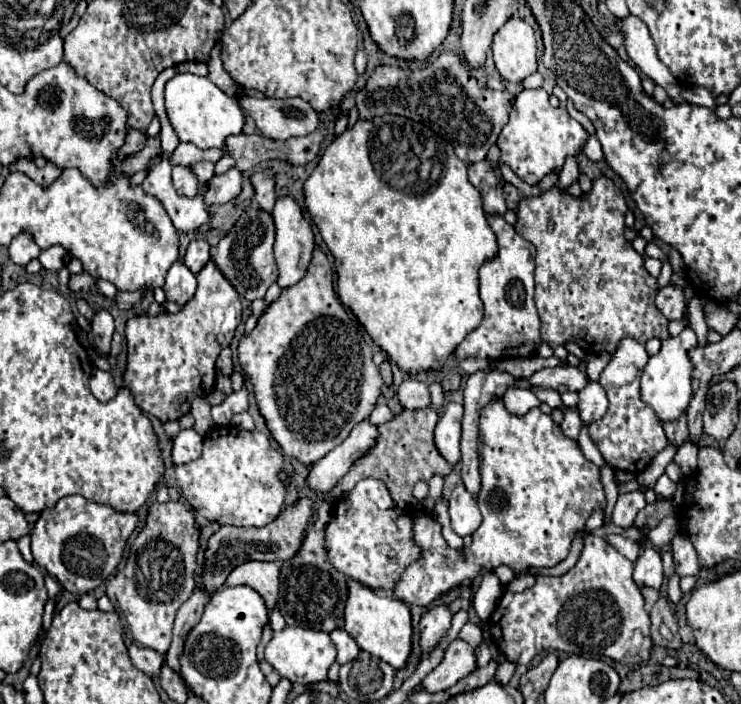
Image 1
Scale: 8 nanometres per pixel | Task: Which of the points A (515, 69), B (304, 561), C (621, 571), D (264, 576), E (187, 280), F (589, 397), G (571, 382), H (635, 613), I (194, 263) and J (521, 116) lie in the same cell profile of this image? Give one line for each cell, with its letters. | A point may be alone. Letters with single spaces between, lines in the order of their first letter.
A
B
C H
D
E
F
G
I
J

